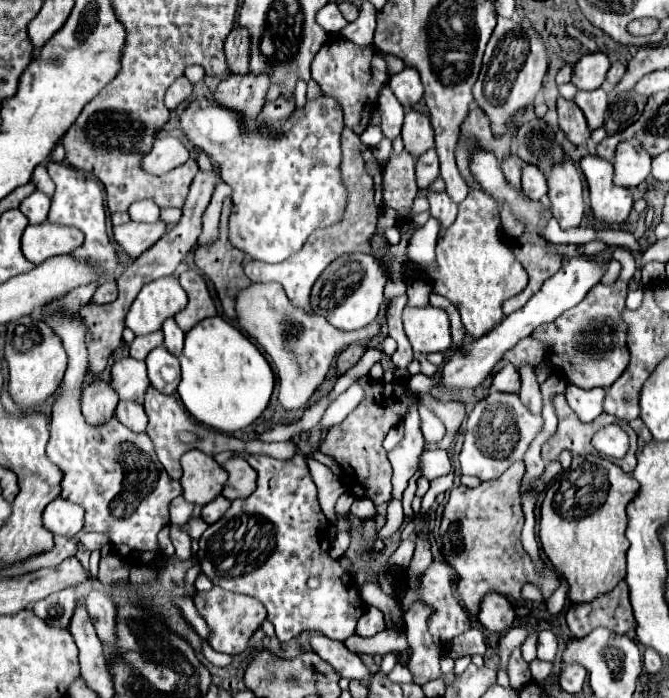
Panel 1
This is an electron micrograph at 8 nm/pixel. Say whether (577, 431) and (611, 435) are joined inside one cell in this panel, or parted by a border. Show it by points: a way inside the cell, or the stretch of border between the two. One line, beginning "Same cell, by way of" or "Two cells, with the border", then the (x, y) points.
Two cells, with the border (597, 453), (592, 443), (593, 436), (599, 430), (601, 430), (601, 428), (605, 428), (605, 426), (610, 426), (613, 424), (617, 425)

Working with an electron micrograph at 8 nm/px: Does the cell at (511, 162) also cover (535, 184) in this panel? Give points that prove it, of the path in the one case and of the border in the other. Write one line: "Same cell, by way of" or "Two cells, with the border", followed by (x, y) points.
Two cells, with the border (521, 166), (522, 194)

